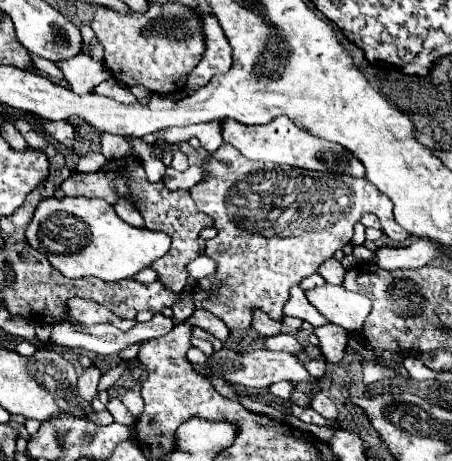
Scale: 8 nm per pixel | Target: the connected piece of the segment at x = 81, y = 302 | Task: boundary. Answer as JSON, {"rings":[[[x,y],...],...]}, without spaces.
{"rings":[[[87,298],[67,300],[67,316],[69,316],[69,320],[75,320],[83,326],[93,326],[93,324],[105,322],[105,324],[117,326],[119,330],[131,330],[137,324],[135,320],[123,320],[123,318],[115,316],[109,308],[103,308],[95,300],[87,300]]]}

